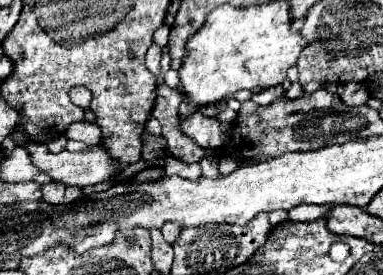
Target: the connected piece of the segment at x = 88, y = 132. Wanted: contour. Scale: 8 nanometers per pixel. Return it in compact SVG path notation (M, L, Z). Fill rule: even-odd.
M87 121L73 123L73 127L69 127L65 131L65 135L67 135L67 139L83 141L89 147L95 147L95 145L101 143L101 129L99 129L97 123L87 123Z

